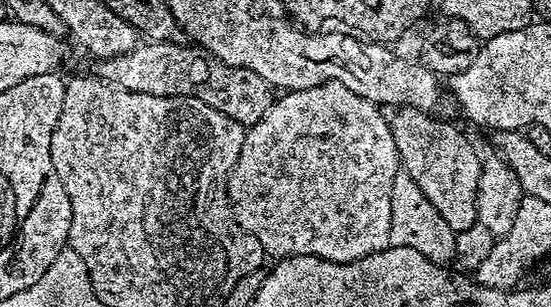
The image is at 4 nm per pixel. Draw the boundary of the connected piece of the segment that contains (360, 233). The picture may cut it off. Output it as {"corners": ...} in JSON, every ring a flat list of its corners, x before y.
{"corners":[[327,81,311,89,283,92,268,115,246,129,242,150,226,181,226,199,235,226,255,237,263,254,271,253,274,259,315,257,333,265,349,265,390,245,392,179,399,171,387,114,340,82]]}

